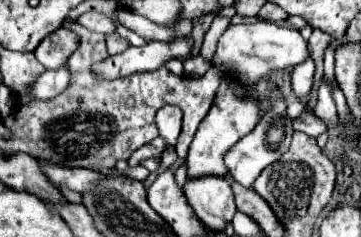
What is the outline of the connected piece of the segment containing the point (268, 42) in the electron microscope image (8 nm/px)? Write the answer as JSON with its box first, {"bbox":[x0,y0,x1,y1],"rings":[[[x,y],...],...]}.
{"bbox":[214,20,310,88],"rings":[[[256,20],[250,24],[230,24],[224,30],[224,34],[218,40],[214,64],[218,68],[230,70],[238,82],[242,82],[246,88],[252,88],[268,72],[292,68],[292,66],[304,62],[308,56],[310,56],[308,44],[300,36],[298,30],[278,26],[278,24],[266,22],[266,20]]]}

